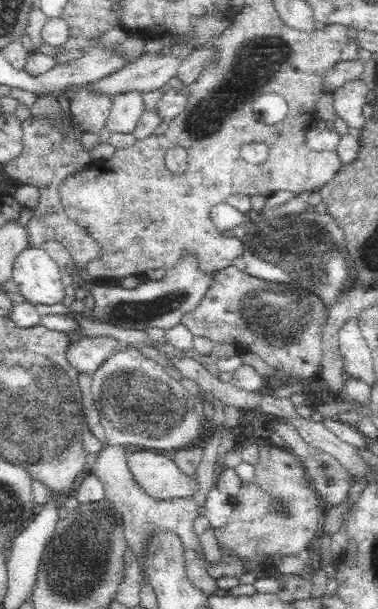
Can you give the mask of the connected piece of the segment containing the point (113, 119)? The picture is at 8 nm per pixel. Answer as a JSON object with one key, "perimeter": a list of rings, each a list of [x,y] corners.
{"perimeter":[[[134,90],[126,93],[115,94],[112,105],[104,124],[104,130],[111,133],[131,133],[140,116],[145,111],[142,93]]]}

